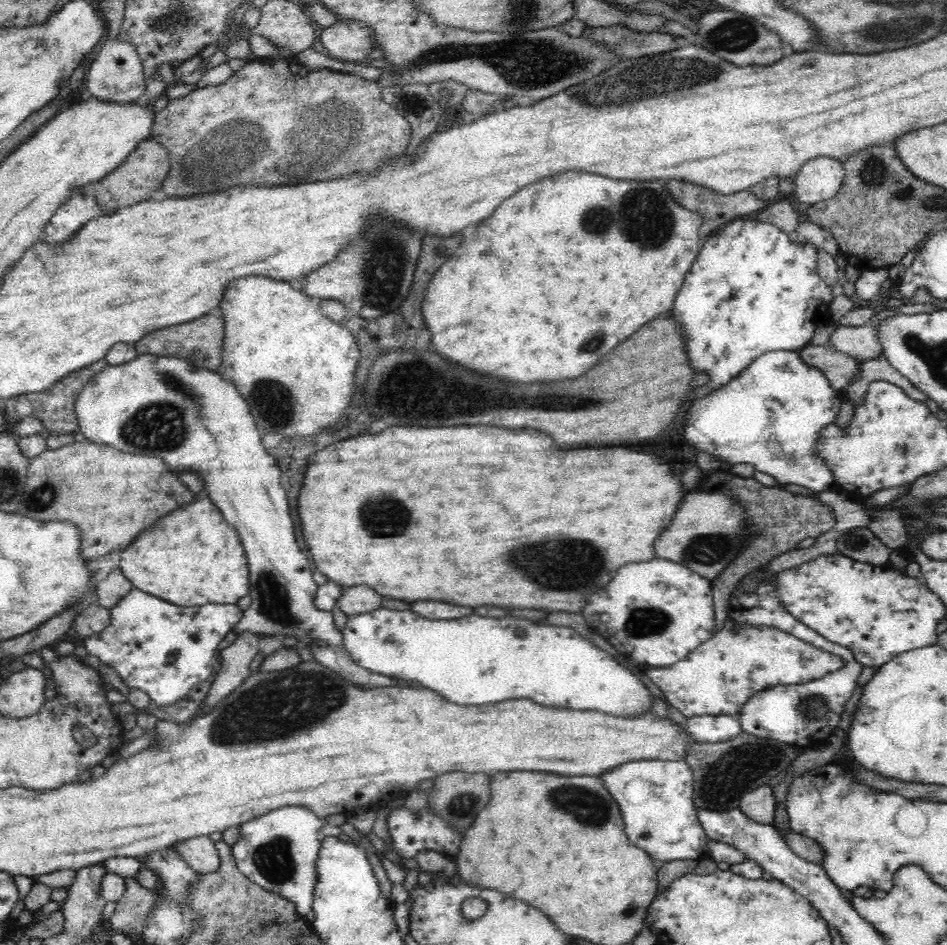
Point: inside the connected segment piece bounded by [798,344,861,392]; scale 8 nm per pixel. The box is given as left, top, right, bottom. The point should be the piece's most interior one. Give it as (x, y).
(841, 369)

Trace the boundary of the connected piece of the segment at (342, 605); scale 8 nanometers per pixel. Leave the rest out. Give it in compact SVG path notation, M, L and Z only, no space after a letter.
M368 585L342 588L342 596L336 600L338 608L349 617L376 610L382 606L382 595Z

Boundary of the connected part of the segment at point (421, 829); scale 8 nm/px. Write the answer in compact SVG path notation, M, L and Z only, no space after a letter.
M428 806L420 812L408 810L401 807L397 810L392 810L388 818L389 833L393 839L393 848L402 858L412 858L421 850L434 850L444 854L444 856L452 859L452 856L457 856L458 848L462 842L462 834L450 830L448 823L442 821L440 817L434 815Z

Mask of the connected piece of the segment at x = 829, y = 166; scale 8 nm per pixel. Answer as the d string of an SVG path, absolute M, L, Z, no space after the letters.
M812 158L796 174L796 198L808 206L830 200L838 194L844 178L842 162L835 158Z

